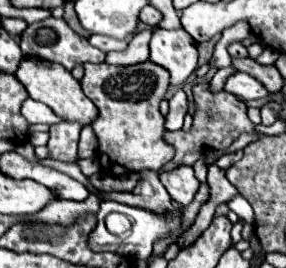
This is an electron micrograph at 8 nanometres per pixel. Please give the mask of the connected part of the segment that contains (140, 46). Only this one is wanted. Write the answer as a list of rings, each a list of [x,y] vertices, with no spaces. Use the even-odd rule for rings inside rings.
[[[138,32],[130,42],[128,48],[122,52],[108,52],[106,62],[108,64],[118,64],[118,66],[130,66],[148,60],[148,42],[150,42],[150,32]]]

